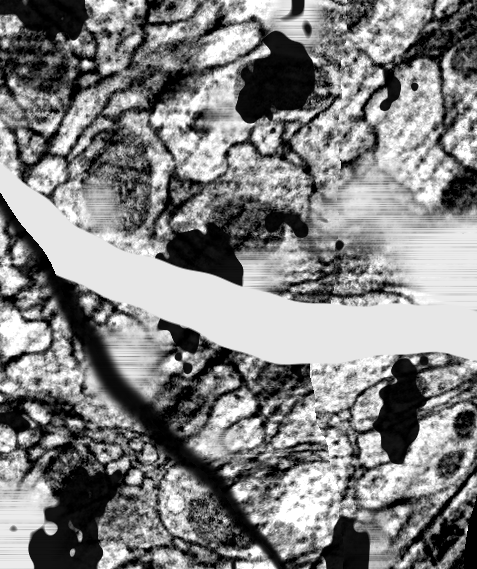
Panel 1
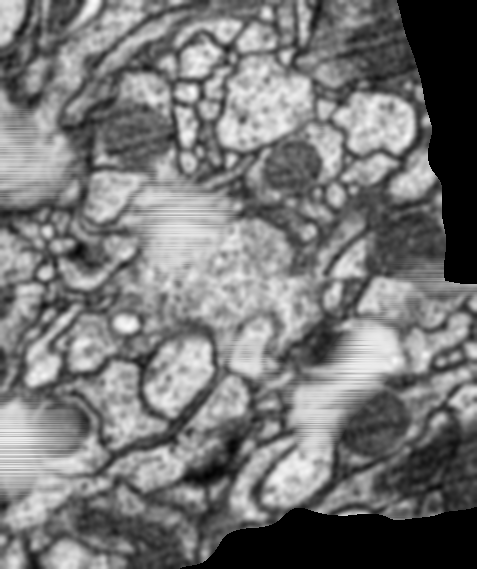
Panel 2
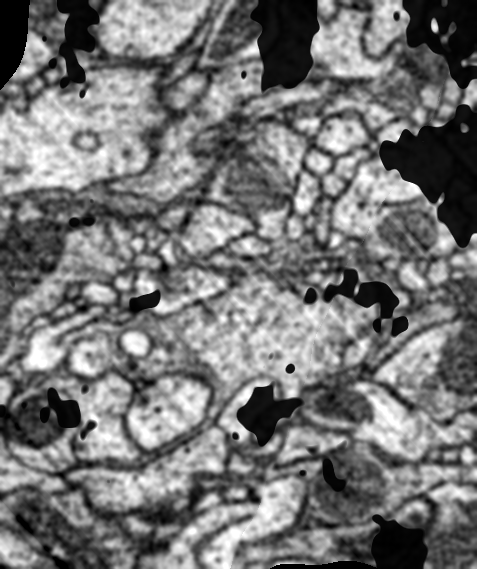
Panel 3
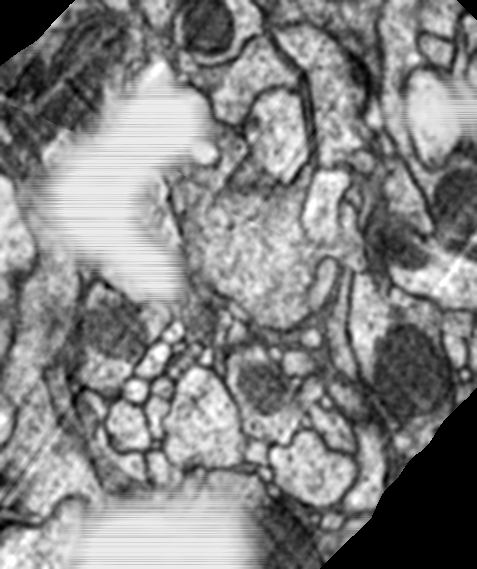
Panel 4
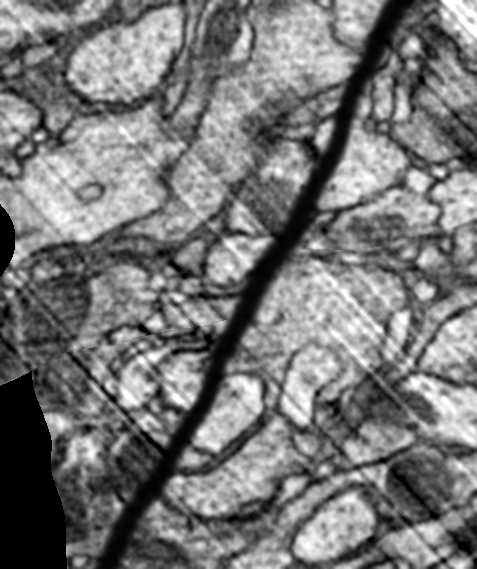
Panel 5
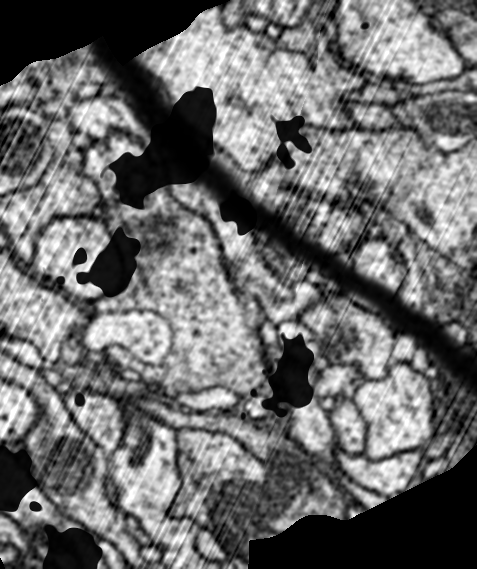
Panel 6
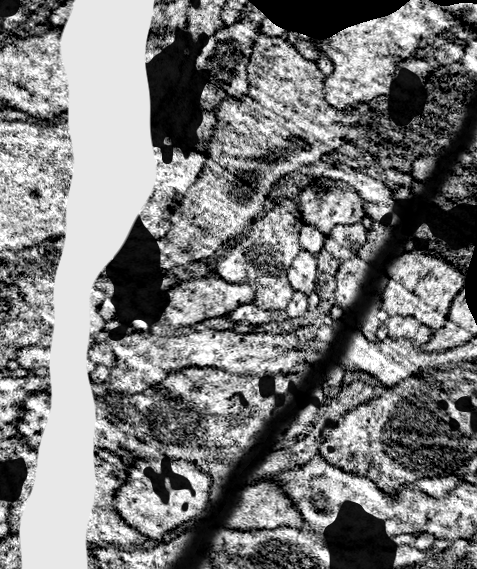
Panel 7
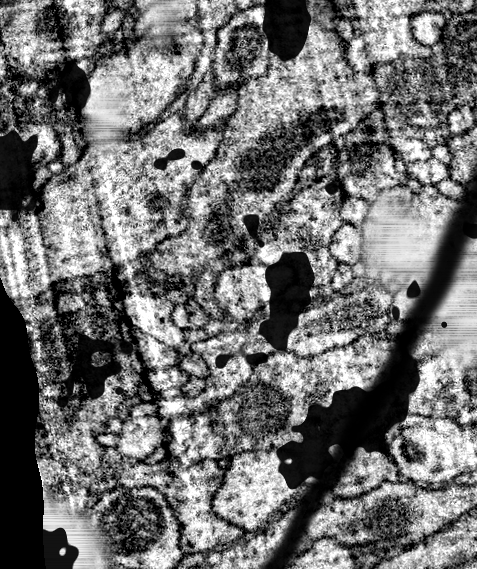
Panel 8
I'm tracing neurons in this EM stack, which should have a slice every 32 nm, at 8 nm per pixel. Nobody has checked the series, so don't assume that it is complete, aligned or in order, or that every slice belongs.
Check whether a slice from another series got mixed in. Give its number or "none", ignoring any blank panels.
1

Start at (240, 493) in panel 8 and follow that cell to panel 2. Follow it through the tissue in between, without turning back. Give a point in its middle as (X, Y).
(184, 365)

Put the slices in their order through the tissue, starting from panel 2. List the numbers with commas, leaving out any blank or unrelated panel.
2, 3, 4, 5, 6, 7, 8

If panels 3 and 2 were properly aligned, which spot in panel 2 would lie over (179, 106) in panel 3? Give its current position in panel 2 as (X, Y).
(37, 88)

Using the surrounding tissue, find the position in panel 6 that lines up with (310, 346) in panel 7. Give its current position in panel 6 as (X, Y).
(276, 301)

